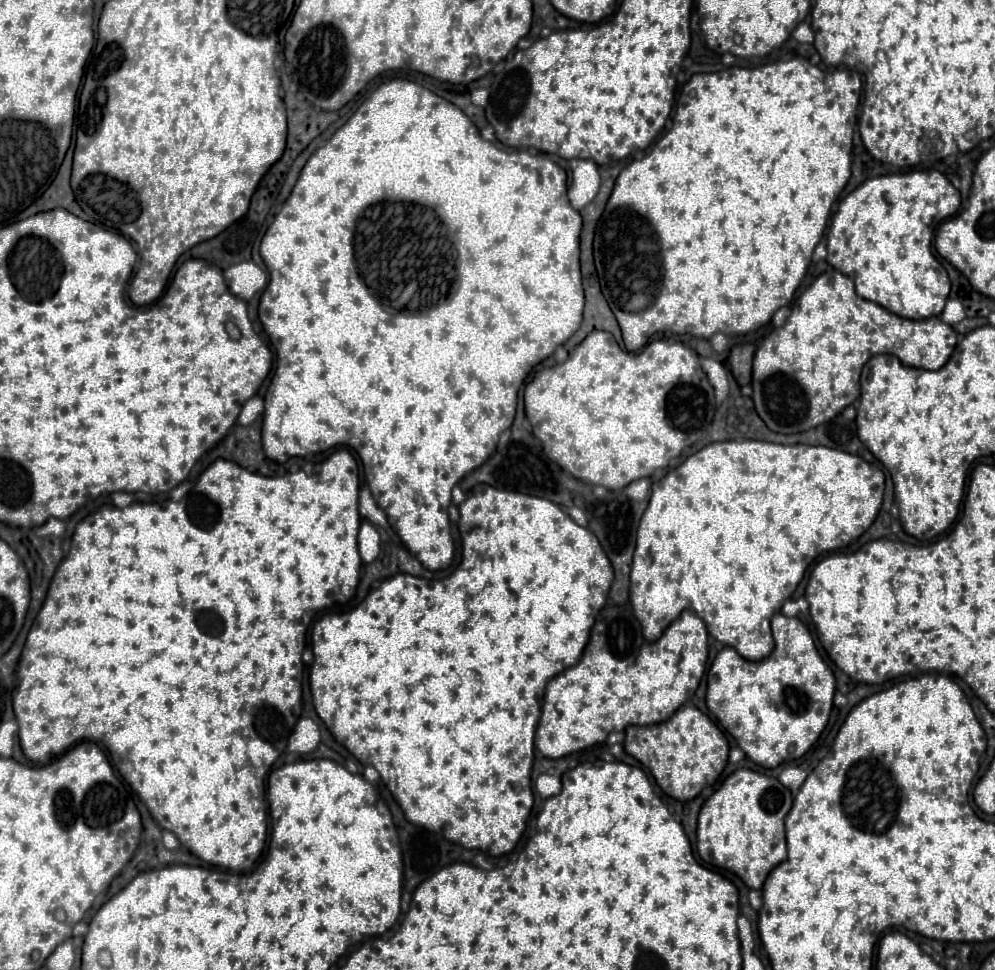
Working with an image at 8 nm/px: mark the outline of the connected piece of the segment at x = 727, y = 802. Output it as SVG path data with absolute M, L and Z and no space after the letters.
M738 768L704 802L698 814L698 854L722 870L738 874L748 888L760 890L770 870L786 860L784 818L792 808L792 794L776 778Z

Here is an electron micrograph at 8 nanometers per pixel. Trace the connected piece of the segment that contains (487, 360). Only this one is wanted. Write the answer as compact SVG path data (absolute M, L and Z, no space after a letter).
M394 78L380 84L354 116L310 156L260 244L260 256L268 268L270 282L260 298L258 318L270 336L276 356L276 370L264 396L262 446L266 456L285 463L291 457L318 454L338 444L352 448L364 464L364 476L374 500L386 512L390 526L410 554L430 570L448 568L454 559L448 516L454 484L482 466L494 452L500 434L510 428L518 390L530 368L564 344L582 322L580 230L582 218L566 198L566 172L556 162L528 150L506 152L496 148L480 138L478 128L458 106L416 82Z

